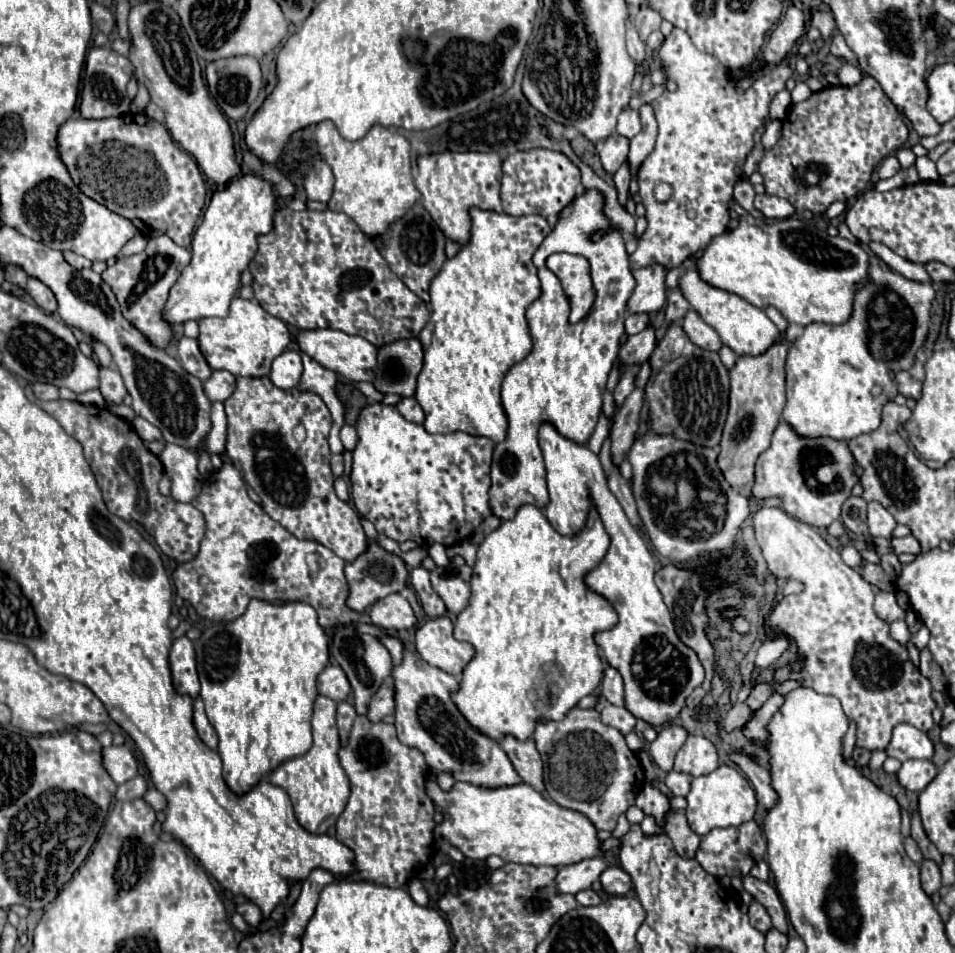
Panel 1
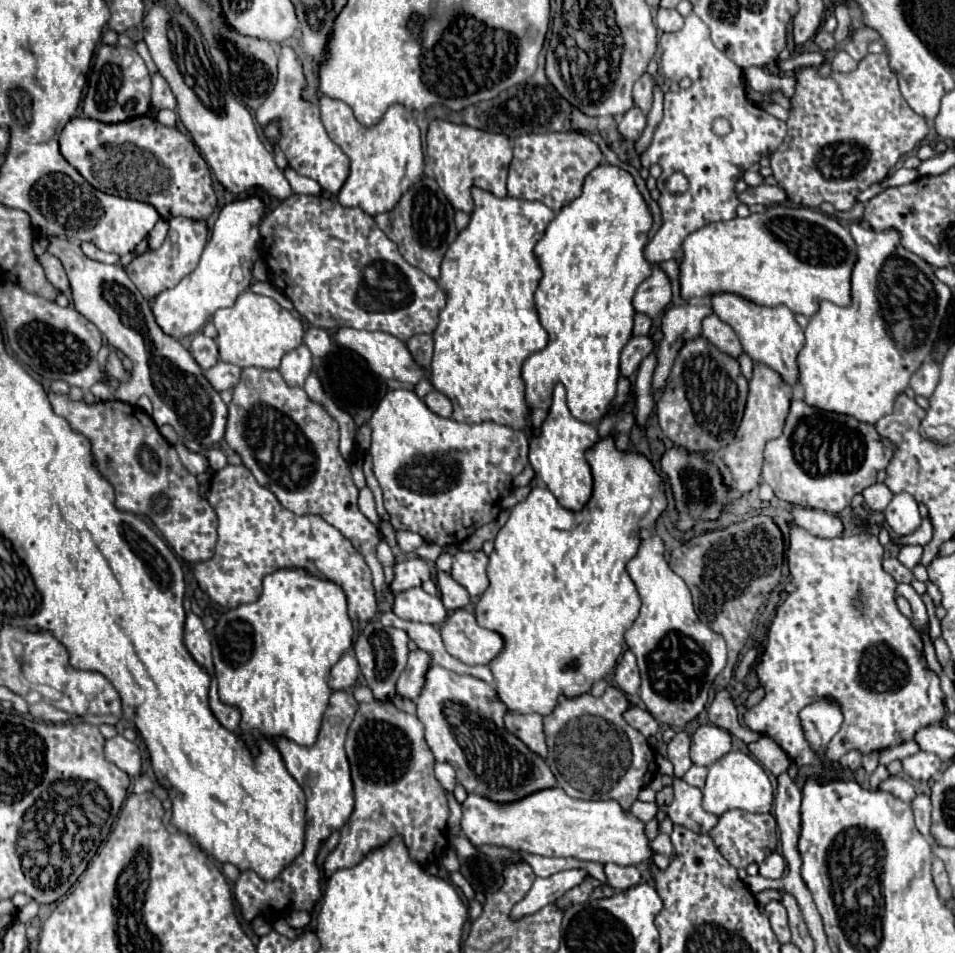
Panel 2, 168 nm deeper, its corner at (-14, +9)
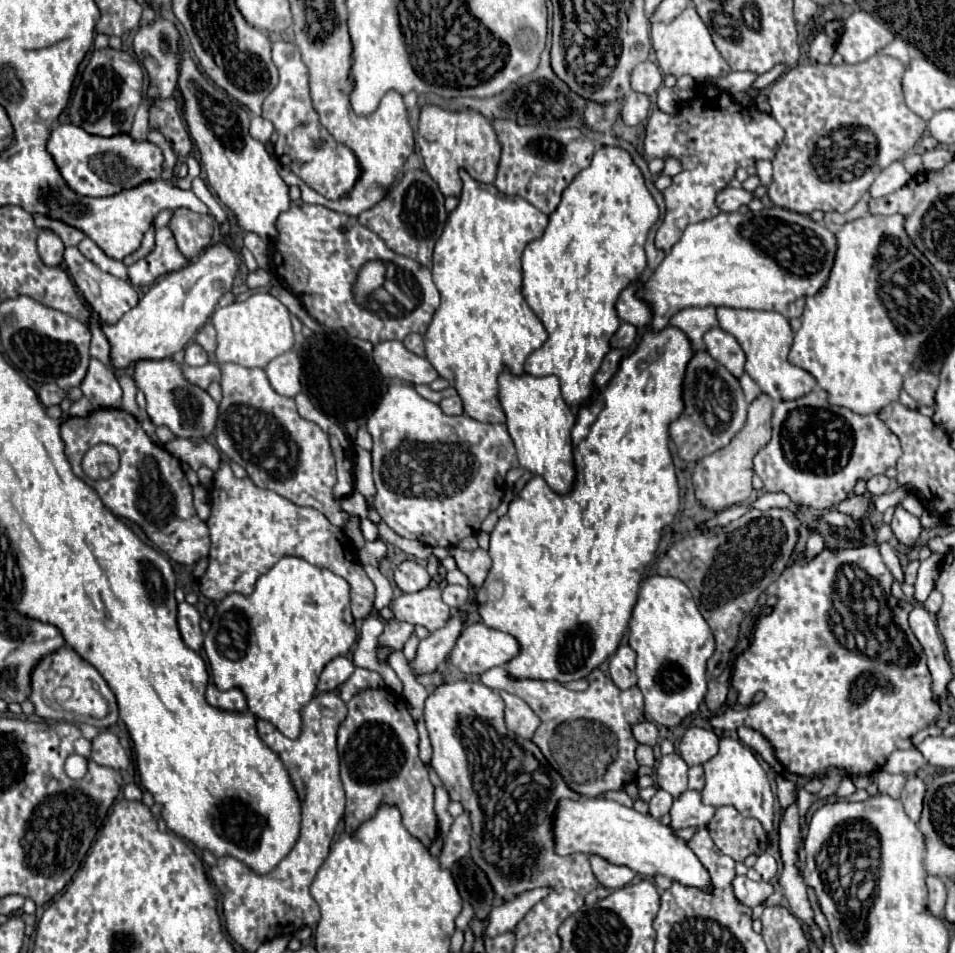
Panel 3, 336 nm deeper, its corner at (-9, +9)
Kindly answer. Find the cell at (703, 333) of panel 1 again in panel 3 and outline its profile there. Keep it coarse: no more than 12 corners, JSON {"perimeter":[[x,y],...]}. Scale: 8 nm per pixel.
{"perimeter":[[717,326],[703,336],[707,352],[735,378],[745,372],[745,352]]}

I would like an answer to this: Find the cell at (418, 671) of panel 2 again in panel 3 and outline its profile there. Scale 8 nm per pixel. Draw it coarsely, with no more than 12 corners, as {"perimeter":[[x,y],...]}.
{"perimeter":[[455,610],[445,628],[419,642],[411,664],[417,674],[447,660],[467,614]]}

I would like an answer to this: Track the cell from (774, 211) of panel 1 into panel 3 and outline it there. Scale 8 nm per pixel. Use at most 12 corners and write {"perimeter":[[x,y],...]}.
{"perimeter":[[723,188],[715,204],[721,212],[735,212],[753,194],[743,188]]}

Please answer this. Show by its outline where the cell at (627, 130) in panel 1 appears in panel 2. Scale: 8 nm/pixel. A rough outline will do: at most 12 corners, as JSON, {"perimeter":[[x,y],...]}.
{"perimeter":[[644,74],[634,84],[634,106],[648,114],[654,80]]}

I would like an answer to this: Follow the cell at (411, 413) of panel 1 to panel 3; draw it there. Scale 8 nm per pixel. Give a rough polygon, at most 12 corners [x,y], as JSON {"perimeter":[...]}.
{"perimeter":[[459,396],[441,402],[445,414],[463,414]]}

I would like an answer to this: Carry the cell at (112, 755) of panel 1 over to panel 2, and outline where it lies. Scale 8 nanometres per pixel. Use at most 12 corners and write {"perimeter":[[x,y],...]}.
{"perimeter":[[124,736],[106,740],[104,756],[132,778],[140,750]]}

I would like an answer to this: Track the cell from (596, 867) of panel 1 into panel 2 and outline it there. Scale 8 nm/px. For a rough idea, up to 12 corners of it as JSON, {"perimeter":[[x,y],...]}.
{"perimeter":[[586,868],[536,878],[512,916],[538,912],[588,878]]}

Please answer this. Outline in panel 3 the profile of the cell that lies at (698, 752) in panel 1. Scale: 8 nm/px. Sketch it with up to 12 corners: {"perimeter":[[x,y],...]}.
{"perimeter":[[689,728],[679,744],[687,766],[717,754],[719,738],[707,728]]}

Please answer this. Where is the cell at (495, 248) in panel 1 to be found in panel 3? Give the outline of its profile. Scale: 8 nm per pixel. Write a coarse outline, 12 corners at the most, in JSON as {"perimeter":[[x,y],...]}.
{"perimeter":[[473,180],[433,252],[423,342],[465,414],[547,340],[521,252],[549,218]]}

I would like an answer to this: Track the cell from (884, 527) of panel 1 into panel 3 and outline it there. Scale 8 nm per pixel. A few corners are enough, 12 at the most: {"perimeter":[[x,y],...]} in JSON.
{"perimeter":[[897,506],[891,528],[905,546],[915,546],[919,518]]}

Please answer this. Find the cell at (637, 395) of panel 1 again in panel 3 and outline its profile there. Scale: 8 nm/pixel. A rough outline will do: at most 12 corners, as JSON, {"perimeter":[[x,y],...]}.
{"perimeter":[[685,308],[671,324],[687,332],[697,350],[717,326],[715,308]]}

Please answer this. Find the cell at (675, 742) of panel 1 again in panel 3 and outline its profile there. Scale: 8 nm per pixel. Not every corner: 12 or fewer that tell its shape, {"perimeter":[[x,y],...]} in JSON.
{"perimeter":[[675,752],[661,758],[657,784],[673,798],[687,790],[685,760]]}

